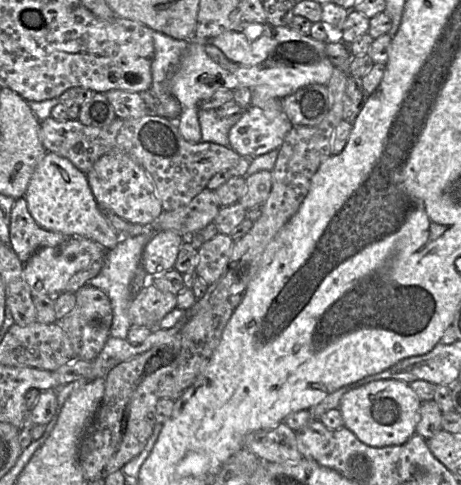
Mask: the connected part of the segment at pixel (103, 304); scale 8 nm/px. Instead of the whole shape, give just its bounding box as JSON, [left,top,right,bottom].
[55,284,113,360]

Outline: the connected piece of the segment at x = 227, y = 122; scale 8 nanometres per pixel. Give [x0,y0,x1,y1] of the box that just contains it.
[198,110,243,147]

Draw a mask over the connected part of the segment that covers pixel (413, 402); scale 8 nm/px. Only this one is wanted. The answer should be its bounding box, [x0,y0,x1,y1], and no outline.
[338,379,421,447]

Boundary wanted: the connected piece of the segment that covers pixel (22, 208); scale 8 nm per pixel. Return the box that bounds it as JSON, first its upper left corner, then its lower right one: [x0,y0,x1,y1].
[9,198,71,263]

